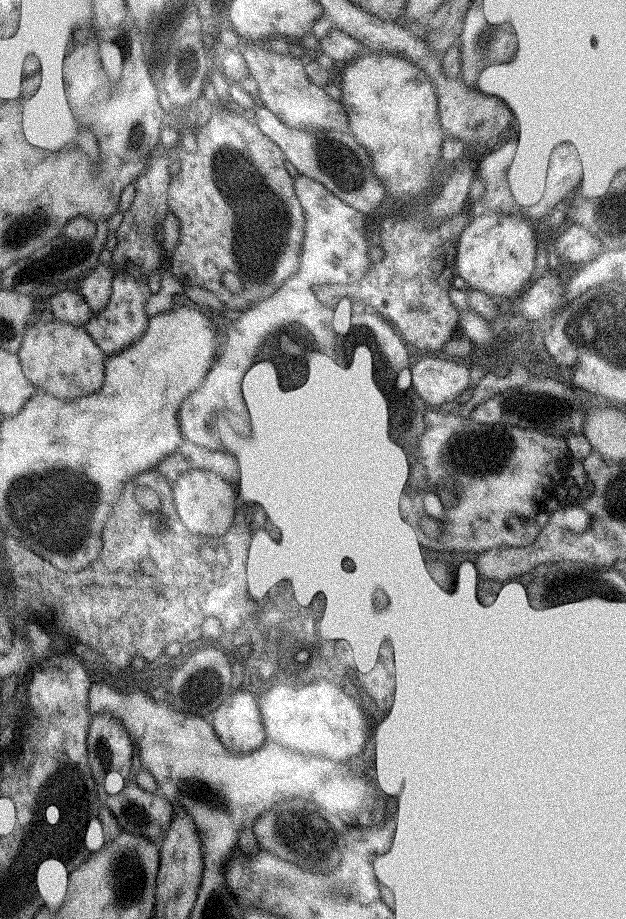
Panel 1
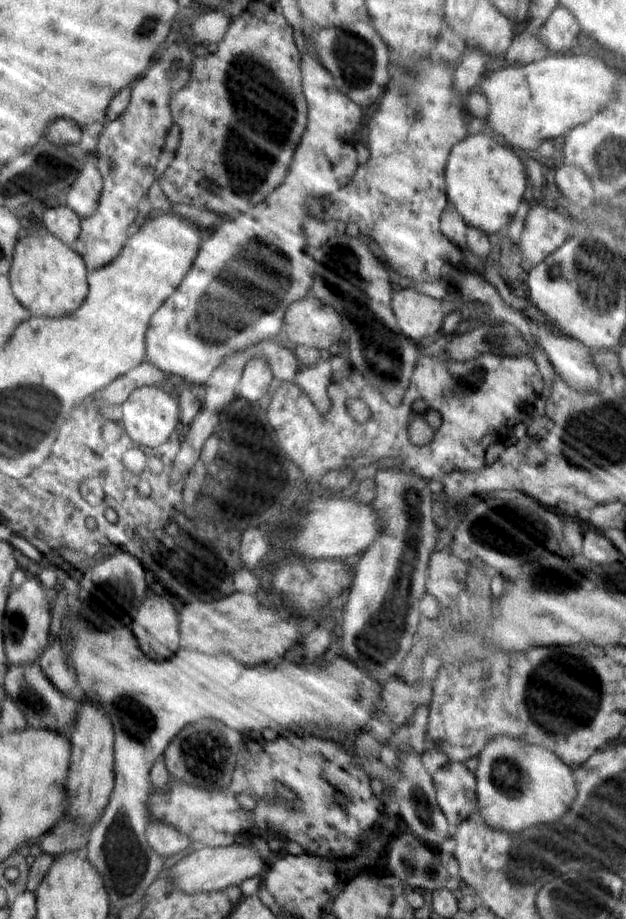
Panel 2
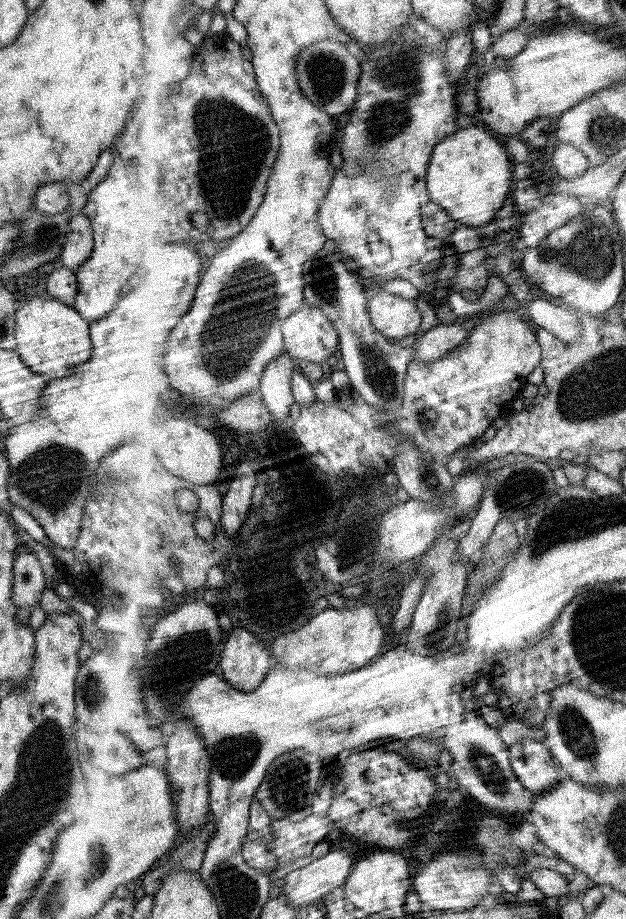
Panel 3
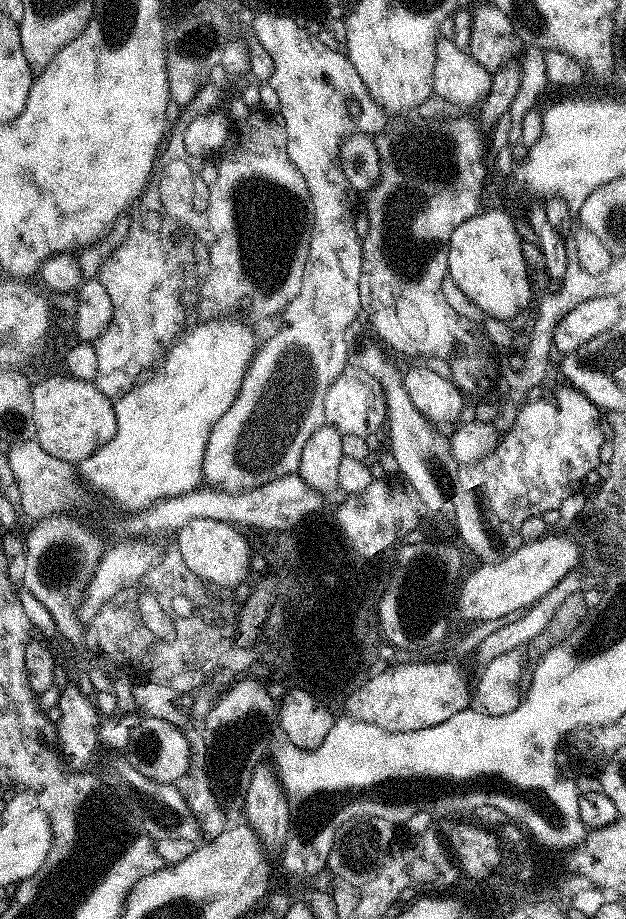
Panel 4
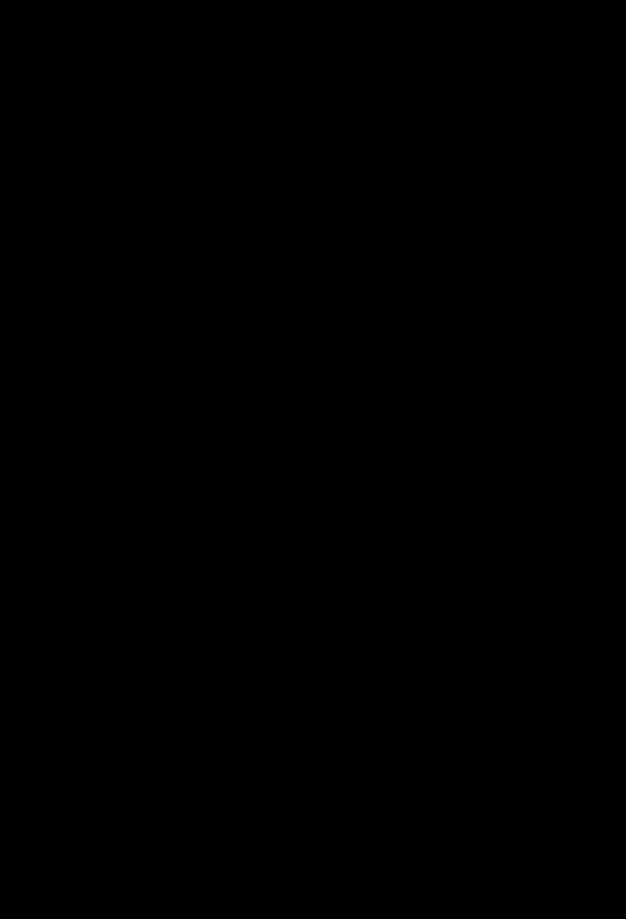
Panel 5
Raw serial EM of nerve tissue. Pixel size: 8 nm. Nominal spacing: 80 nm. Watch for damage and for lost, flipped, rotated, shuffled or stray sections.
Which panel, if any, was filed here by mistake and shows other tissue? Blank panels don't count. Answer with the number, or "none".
none

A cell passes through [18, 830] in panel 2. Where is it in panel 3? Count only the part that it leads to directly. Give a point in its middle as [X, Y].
[111, 835]

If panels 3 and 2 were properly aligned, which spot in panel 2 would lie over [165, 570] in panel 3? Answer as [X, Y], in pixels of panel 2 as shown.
[103, 524]

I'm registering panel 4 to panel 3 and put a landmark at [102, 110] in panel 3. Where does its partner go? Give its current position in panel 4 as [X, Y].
[118, 173]

